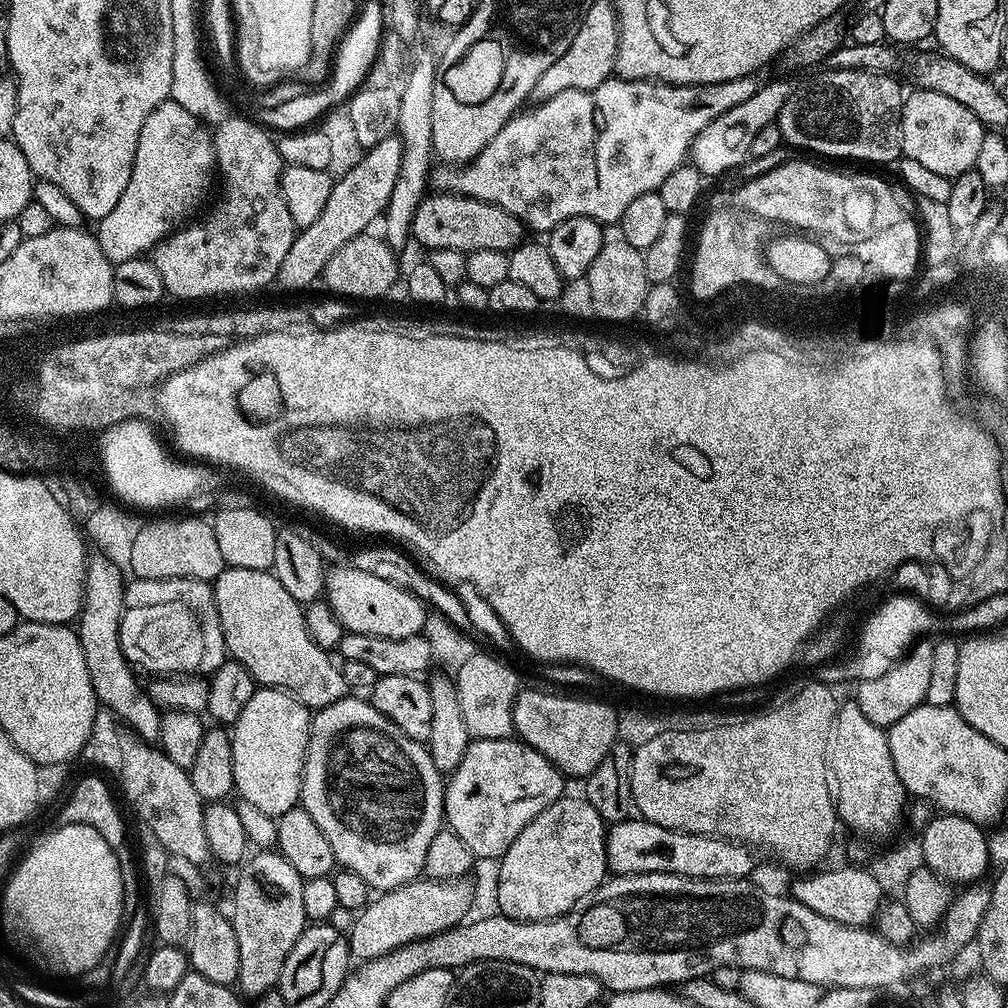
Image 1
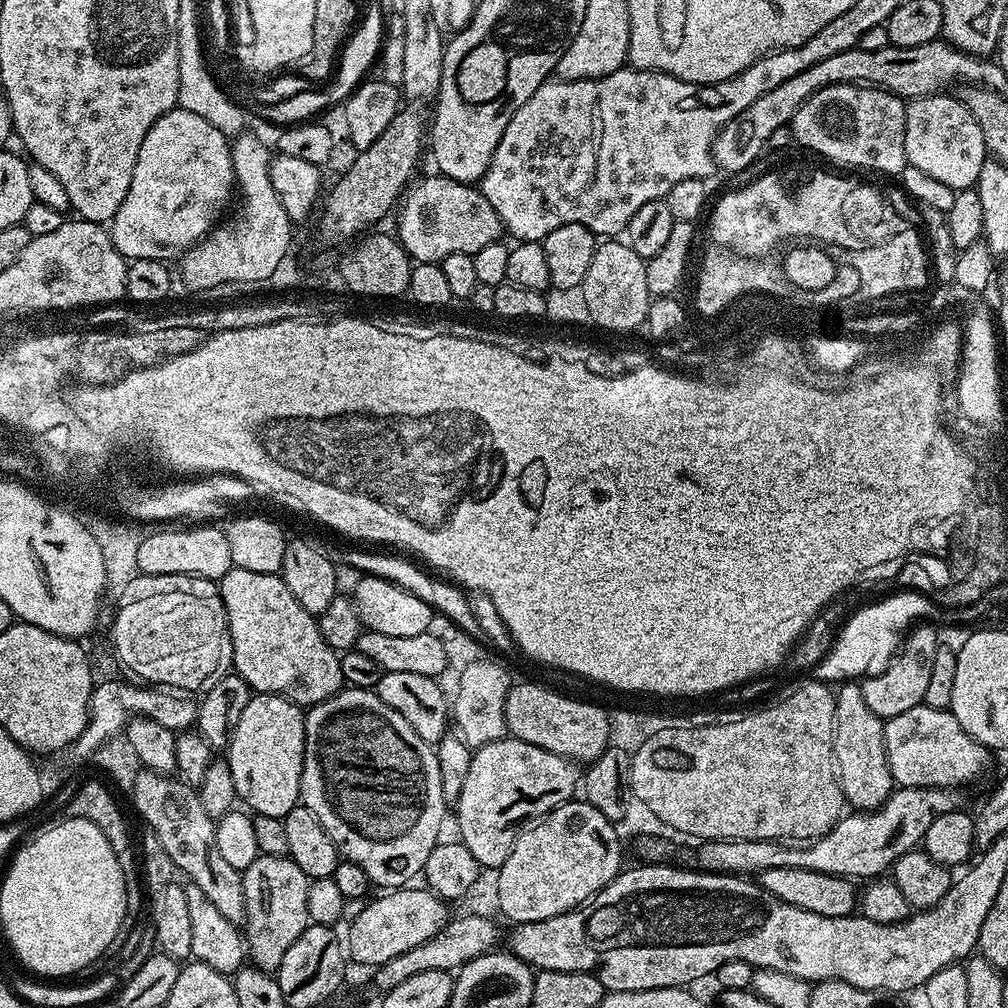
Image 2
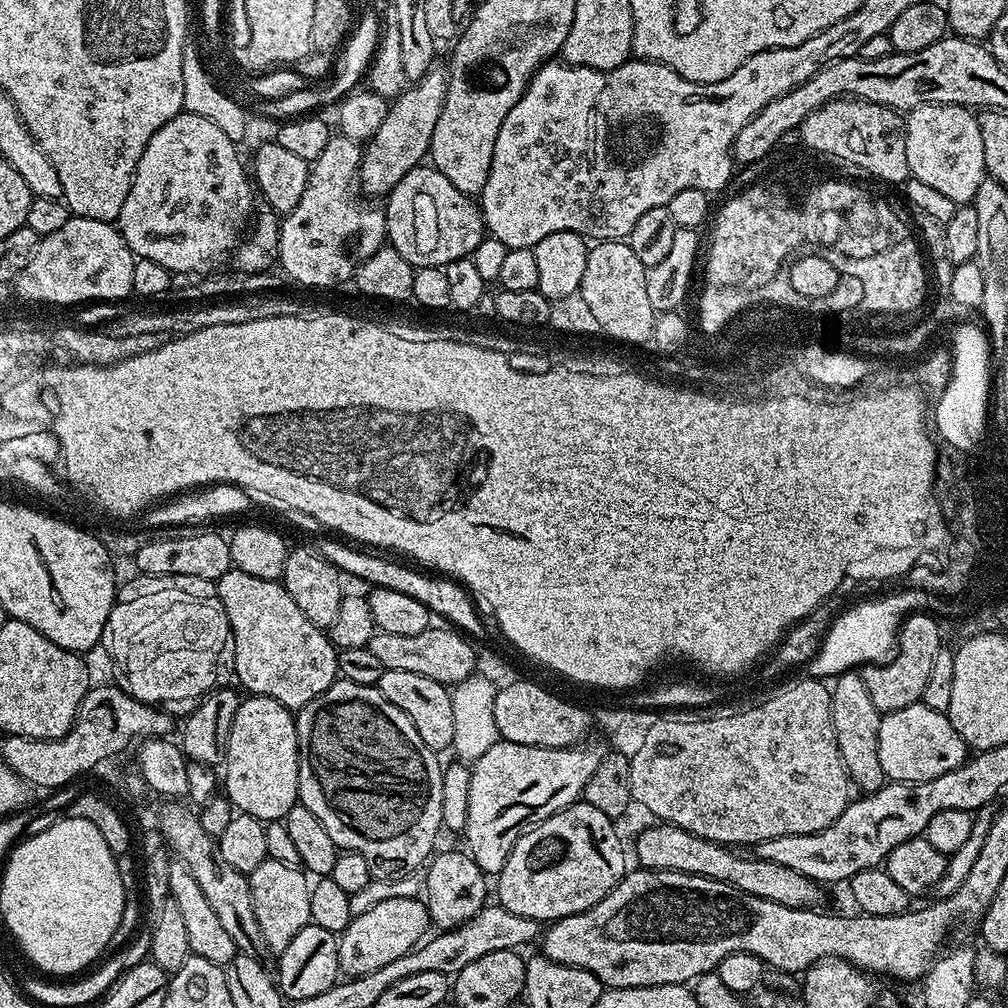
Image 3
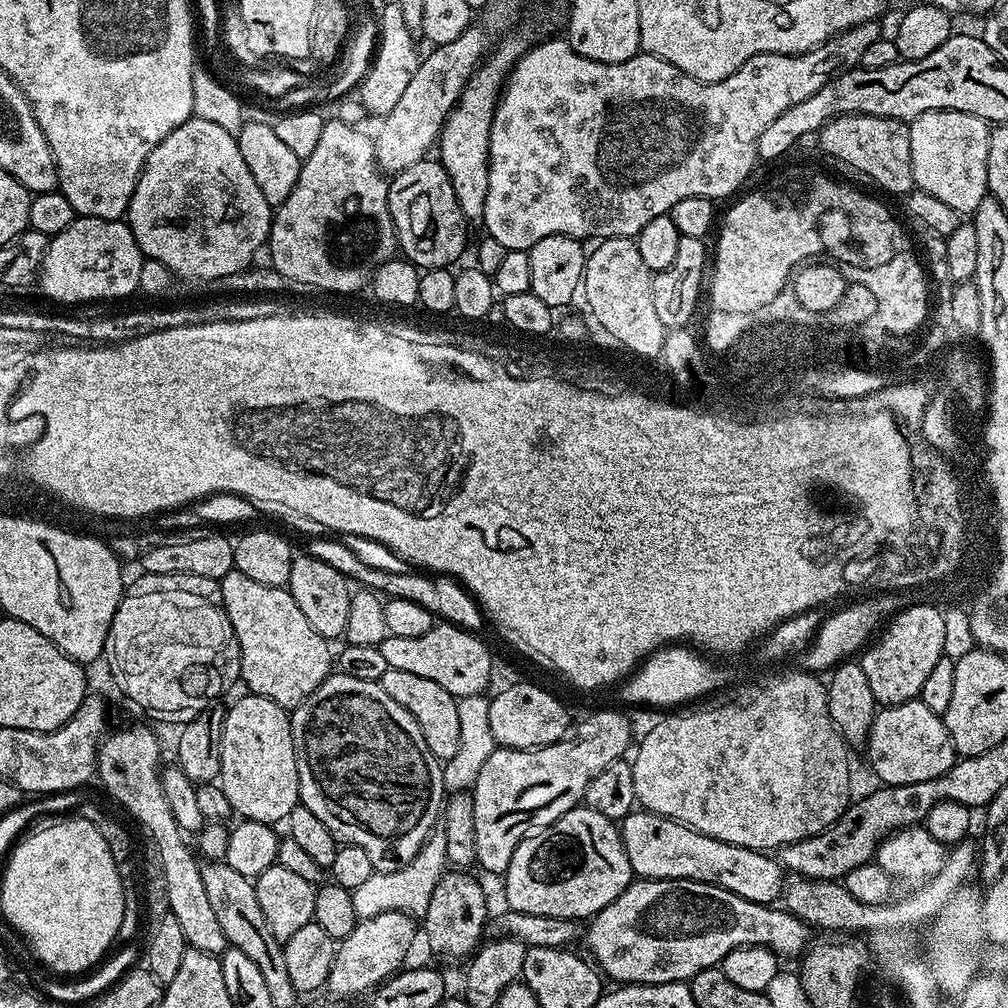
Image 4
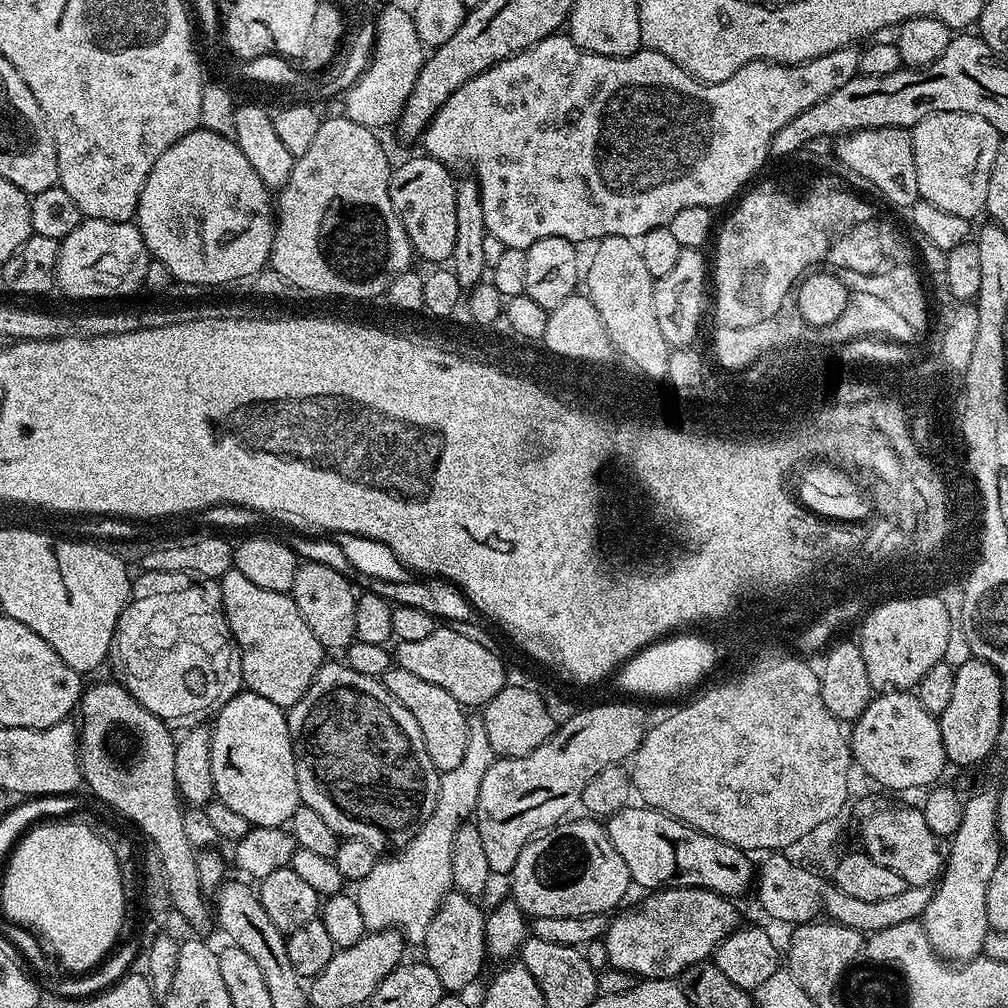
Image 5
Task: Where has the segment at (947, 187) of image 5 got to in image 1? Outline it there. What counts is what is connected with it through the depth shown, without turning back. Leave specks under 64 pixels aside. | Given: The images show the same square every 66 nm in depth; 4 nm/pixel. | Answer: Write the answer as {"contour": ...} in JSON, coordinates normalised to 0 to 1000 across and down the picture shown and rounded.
{"contour":[[[905,89],[897,96],[897,108],[893,114],[894,152],[930,173],[947,177],[956,171],[965,170],[977,132],[972,118],[962,113],[954,101],[938,97],[938,93]]]}

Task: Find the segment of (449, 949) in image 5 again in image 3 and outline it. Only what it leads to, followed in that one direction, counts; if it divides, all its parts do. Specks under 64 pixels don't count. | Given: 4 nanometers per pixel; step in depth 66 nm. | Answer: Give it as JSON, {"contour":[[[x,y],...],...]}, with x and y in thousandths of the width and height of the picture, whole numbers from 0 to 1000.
{"contour":[[[434,844],[428,850],[420,866],[422,869],[421,877],[419,873],[419,885],[422,885],[420,888],[425,898],[426,914],[434,922],[443,923],[461,917],[463,913],[470,911],[470,907],[474,907],[482,900],[482,894],[485,892],[483,889],[486,889],[486,873],[480,864],[469,855],[463,844],[436,845]]]}

